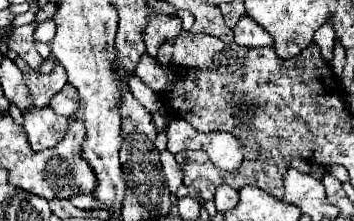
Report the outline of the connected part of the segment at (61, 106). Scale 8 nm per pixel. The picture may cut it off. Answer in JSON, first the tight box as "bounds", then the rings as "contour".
{"bounds":[50,85,79,117],"contour":[[[66,85],[58,95],[54,95],[54,101],[50,101],[50,107],[54,109],[56,115],[68,117],[76,113],[79,107],[78,93],[74,91],[74,87]]]}

